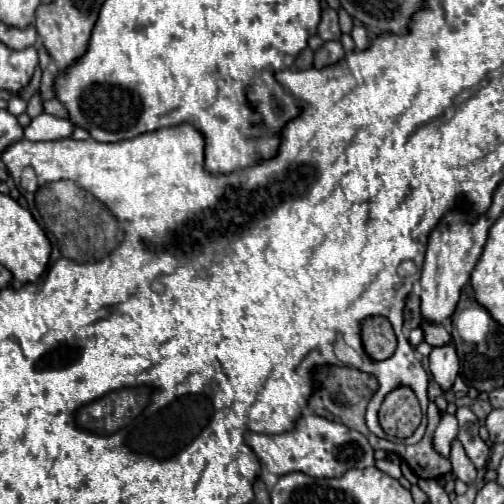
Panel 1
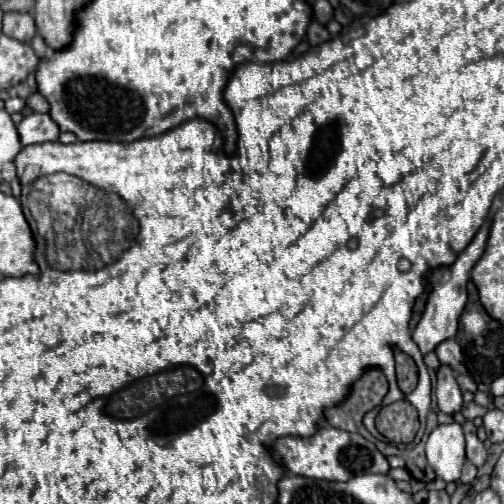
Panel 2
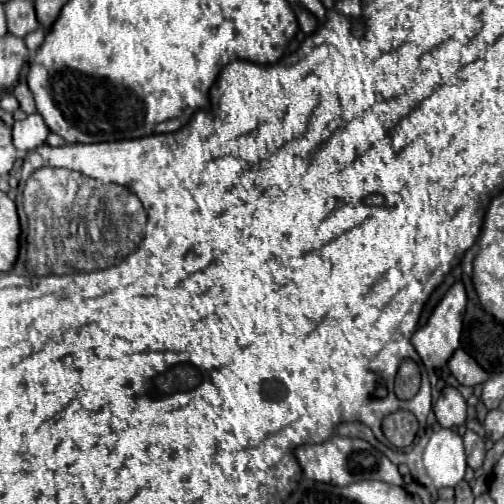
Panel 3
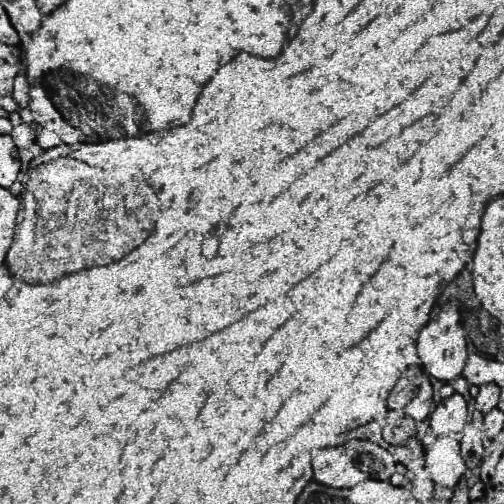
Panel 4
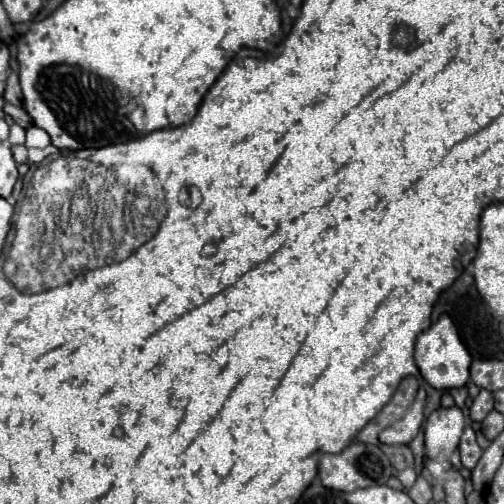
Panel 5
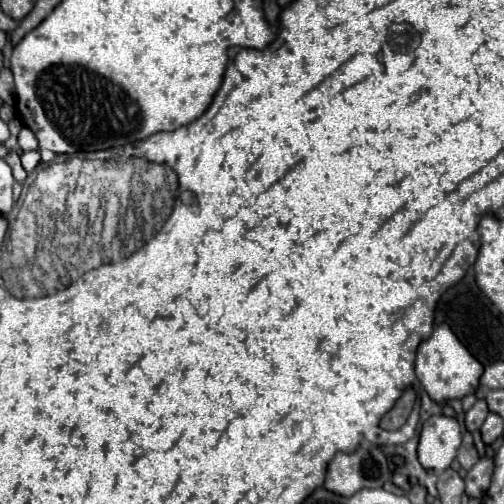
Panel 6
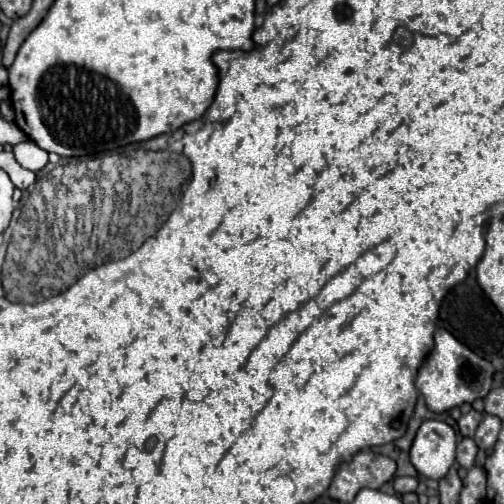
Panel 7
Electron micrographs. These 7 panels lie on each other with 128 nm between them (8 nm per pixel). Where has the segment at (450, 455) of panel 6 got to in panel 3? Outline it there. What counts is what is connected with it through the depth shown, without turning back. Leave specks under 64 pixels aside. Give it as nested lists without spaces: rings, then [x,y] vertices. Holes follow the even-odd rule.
[[[444,386],[438,402],[434,404],[434,414],[444,428],[456,428],[466,420],[466,400],[458,388]]]

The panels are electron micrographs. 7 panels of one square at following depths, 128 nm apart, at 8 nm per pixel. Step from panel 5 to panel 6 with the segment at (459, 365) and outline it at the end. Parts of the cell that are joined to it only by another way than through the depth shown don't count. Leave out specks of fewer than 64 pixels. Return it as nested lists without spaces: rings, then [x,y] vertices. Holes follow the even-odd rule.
[[[440,324],[434,328],[432,336],[422,340],[418,346],[416,376],[432,400],[446,402],[476,392],[482,376],[482,364],[462,346],[462,342],[456,338],[456,334],[448,324]]]

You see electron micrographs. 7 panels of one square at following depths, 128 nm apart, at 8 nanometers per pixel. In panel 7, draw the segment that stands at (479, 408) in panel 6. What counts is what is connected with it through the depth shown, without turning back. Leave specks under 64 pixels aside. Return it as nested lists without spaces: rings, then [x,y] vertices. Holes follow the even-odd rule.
[[[472,408],[468,414],[464,414],[464,416],[458,420],[460,434],[472,438],[474,432],[476,432],[476,428],[478,428],[478,424],[480,424],[480,420],[482,420],[482,412],[478,412],[478,410]]]

